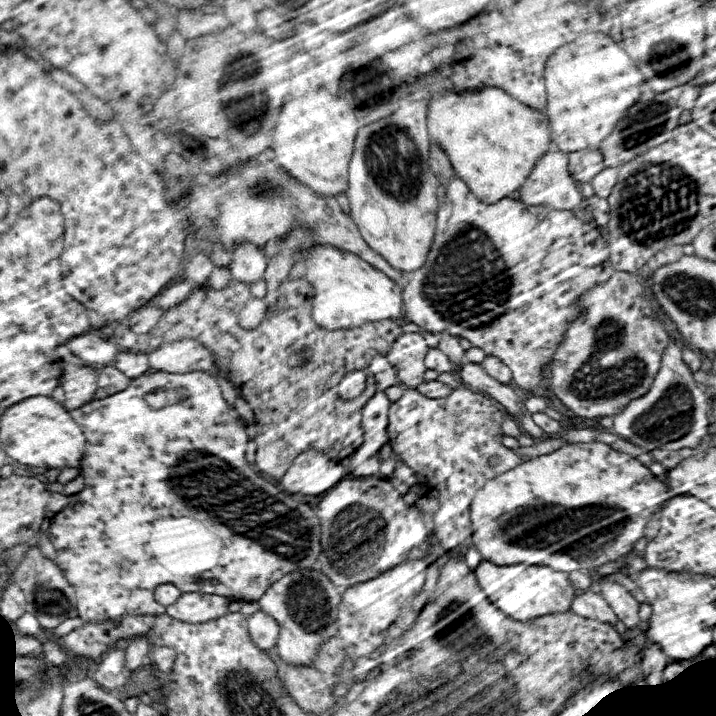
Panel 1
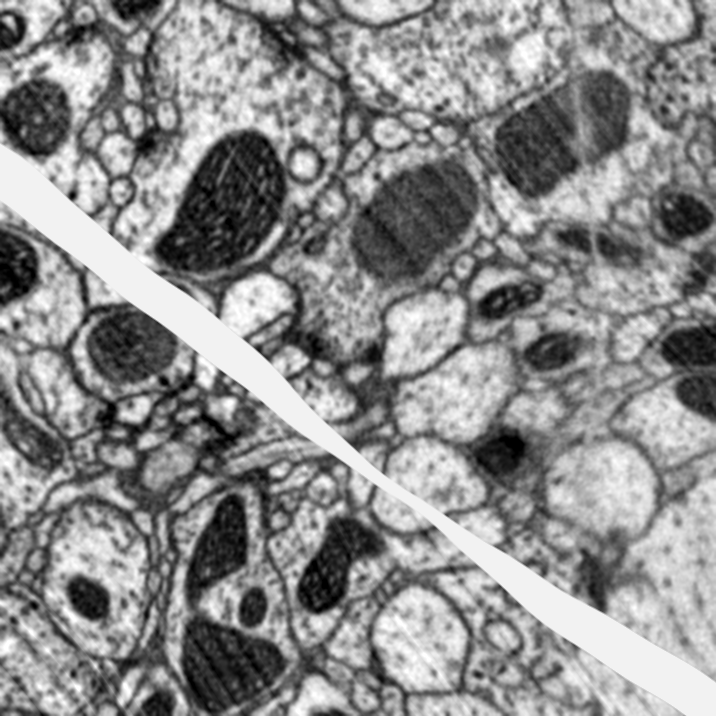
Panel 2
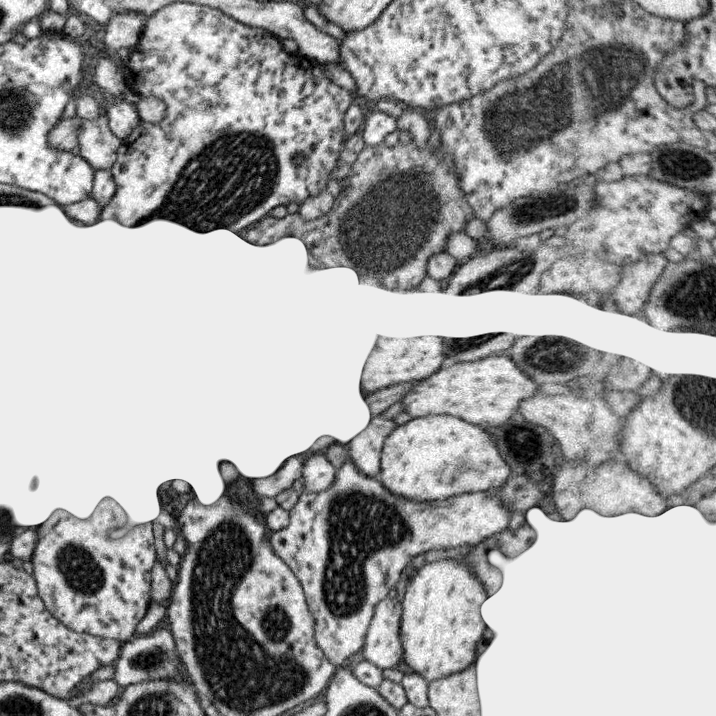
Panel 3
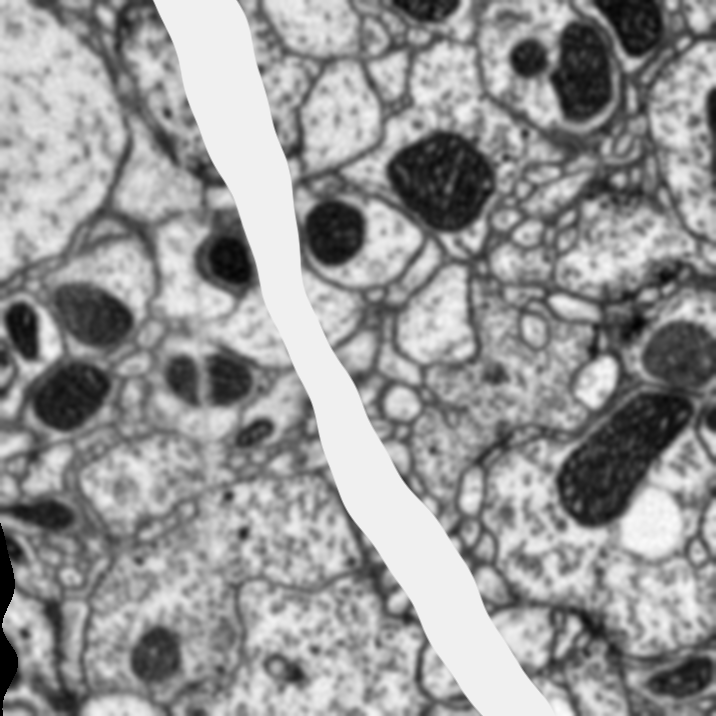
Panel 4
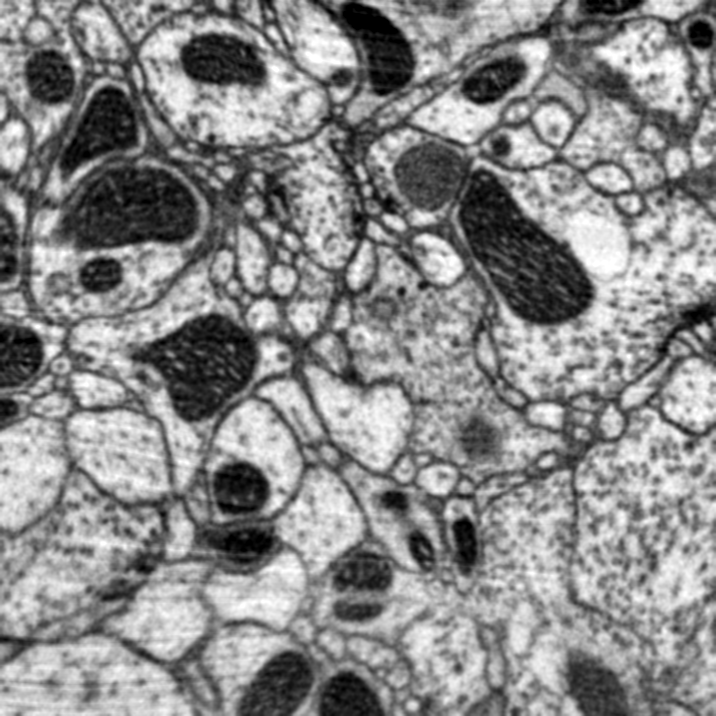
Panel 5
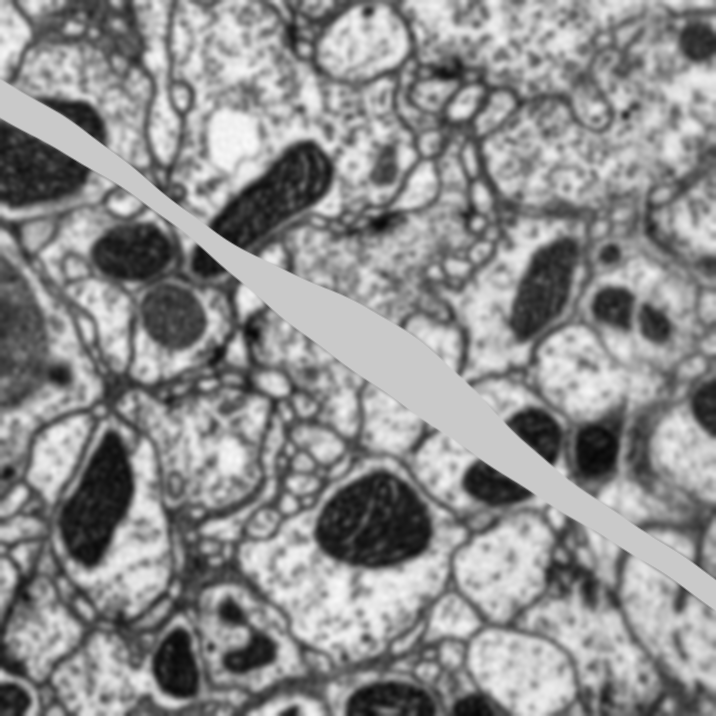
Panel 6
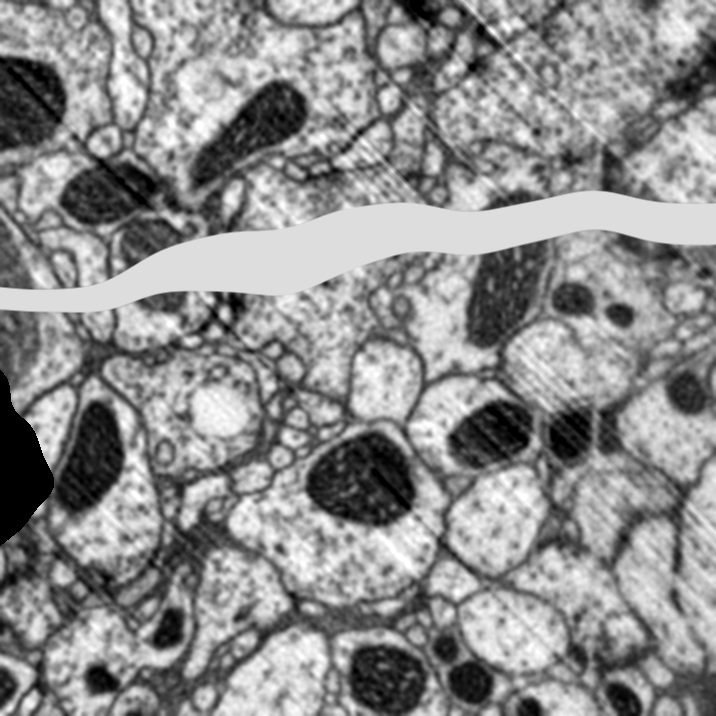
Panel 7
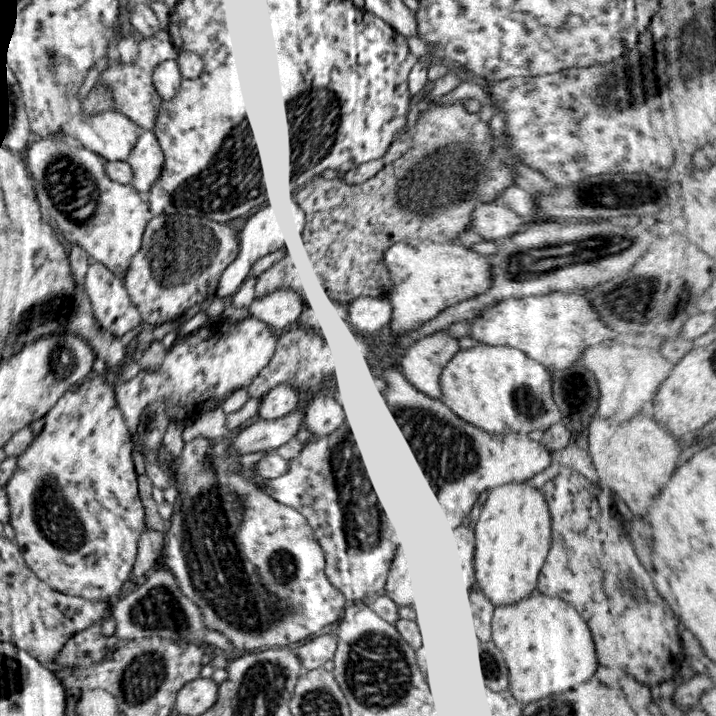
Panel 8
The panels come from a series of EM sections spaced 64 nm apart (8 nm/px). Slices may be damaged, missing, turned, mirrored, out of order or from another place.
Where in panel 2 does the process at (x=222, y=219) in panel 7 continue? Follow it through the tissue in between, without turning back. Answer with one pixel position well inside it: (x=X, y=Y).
(x=258, y=299)

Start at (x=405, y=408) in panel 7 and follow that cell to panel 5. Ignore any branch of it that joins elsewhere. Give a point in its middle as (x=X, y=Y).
(x=367, y=426)

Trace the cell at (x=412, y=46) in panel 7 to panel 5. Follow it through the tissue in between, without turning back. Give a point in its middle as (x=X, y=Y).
(x=638, y=393)

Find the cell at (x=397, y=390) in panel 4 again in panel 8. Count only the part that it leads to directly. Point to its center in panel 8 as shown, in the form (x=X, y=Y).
(x=493, y=222)

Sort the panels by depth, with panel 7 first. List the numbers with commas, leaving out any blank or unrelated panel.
7, 6, 1, 4, 5, 8, 3, 2

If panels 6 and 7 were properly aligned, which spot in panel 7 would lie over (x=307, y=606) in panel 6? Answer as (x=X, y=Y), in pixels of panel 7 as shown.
(x=305, y=557)

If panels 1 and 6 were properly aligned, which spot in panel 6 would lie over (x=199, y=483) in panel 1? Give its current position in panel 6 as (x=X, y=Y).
(x=295, y=172)

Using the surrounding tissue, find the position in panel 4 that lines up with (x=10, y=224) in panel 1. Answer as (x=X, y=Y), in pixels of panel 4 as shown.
(x=246, y=630)

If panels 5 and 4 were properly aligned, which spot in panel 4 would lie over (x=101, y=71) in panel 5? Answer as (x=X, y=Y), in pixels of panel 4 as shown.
(x=672, y=0)

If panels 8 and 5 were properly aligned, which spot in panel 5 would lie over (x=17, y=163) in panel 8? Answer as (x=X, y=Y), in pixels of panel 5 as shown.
(x=533, y=22)

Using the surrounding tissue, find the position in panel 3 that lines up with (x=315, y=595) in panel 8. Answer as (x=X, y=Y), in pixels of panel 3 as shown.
(x=298, y=664)

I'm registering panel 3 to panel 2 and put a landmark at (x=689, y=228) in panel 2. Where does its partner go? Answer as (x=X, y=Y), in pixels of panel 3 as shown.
(x=682, y=177)

